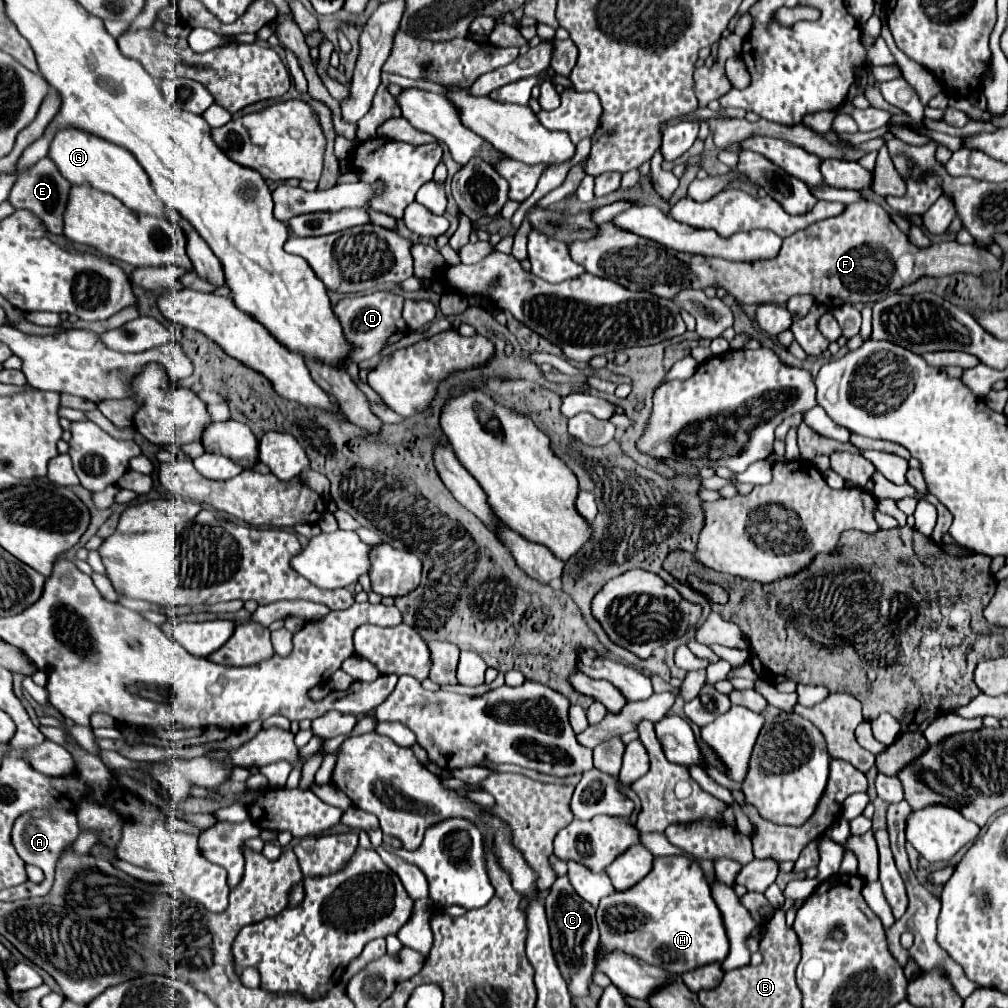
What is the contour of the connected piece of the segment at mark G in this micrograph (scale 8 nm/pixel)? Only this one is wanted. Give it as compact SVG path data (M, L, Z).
M62 128L50 140L48 158L56 164L58 172L70 184L86 182L92 188L116 196L124 206L132 208L134 212L164 218L162 200L154 196L154 190L150 188L150 180L146 180L146 172L142 172L142 166L138 164L138 160L134 160L134 156L130 156L130 152L126 152L126 148L118 148L116 144L110 144L108 140L102 140L80 128Z

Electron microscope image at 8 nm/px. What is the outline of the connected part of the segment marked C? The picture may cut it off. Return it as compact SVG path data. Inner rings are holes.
M558 876L544 900L546 906L546 918L550 924L550 936L552 936L552 948L558 960L558 968L568 982L568 990L572 996L586 996L588 994L588 982L592 980L594 974L594 948L598 946L600 932L594 916L594 908L582 900L568 876Z

